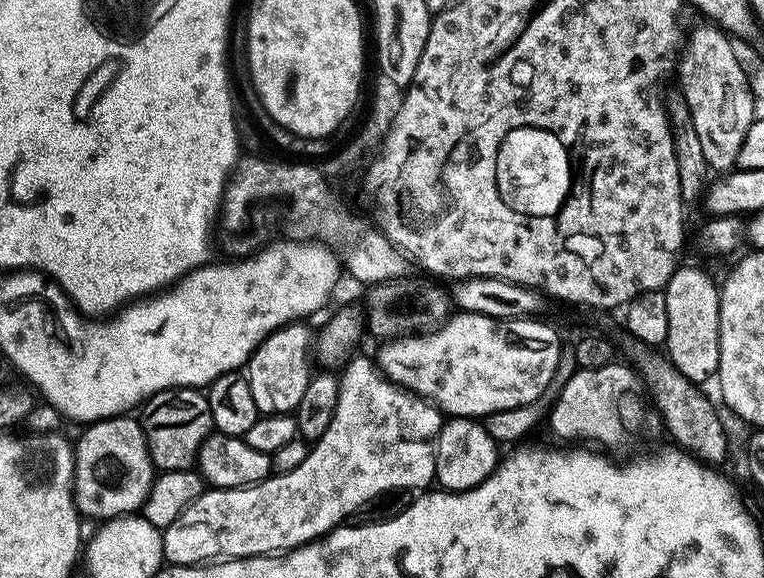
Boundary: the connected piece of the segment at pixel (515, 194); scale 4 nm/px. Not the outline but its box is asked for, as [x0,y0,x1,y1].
[495,127,571,217]

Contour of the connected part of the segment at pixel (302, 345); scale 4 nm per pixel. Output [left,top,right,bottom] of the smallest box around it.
[246,322,310,416]

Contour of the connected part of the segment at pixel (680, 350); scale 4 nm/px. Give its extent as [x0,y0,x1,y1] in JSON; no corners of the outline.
[662,267,720,385]

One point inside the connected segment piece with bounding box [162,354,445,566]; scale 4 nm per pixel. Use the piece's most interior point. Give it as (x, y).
(381, 437)

